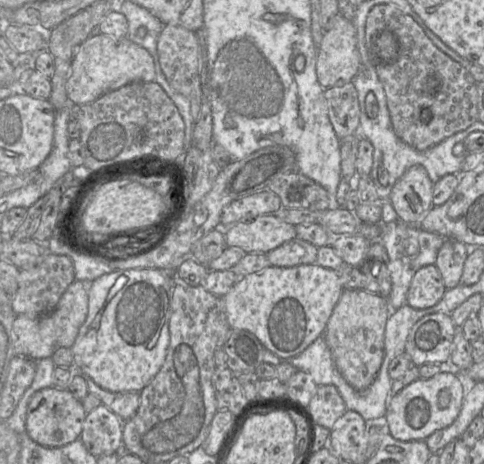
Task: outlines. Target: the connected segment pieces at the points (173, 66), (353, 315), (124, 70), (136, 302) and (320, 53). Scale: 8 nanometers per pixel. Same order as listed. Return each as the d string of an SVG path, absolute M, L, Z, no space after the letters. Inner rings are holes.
M167 24L158 37L157 49L160 66L167 81L175 91L190 101L191 115L195 123L200 114L203 97L200 76L200 44L197 32L179 25Z
M361 289L343 290L323 332L339 373L355 390L363 391L374 381L384 357L385 326L391 310L387 298Z
M101 32L92 33L75 51L70 76L66 83L67 98L75 104L89 104L101 95L132 82L155 82L156 72L151 54L127 37L114 38Z
M126 269L116 270L104 274L88 284L88 312L85 321L79 328L77 337L71 346L73 353L72 369L76 374L80 374L88 384L88 378L100 387L112 392L140 392L147 386L160 370L164 363L167 349L170 342L169 318L171 315L170 300L175 283L175 273L166 272L159 269Z
M339 13L317 49L316 73L326 89L351 82L361 64L354 23Z

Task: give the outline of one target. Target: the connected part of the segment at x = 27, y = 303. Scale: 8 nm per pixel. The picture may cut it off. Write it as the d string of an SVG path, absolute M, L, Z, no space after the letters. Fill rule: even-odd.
M48 252L36 260L31 268L19 269L18 289L11 298L15 315L38 317L53 311L62 294L75 279L74 264L70 257Z

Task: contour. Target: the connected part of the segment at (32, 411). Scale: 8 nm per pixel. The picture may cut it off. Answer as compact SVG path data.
M47 387L35 392L30 399L26 412L26 432L40 446L62 447L79 439L85 416L81 401L67 389Z

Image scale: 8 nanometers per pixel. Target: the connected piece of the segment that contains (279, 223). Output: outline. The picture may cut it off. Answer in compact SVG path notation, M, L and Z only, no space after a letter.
M275 214L261 215L223 228L227 247L240 248L247 254L267 254L296 238L295 226Z

